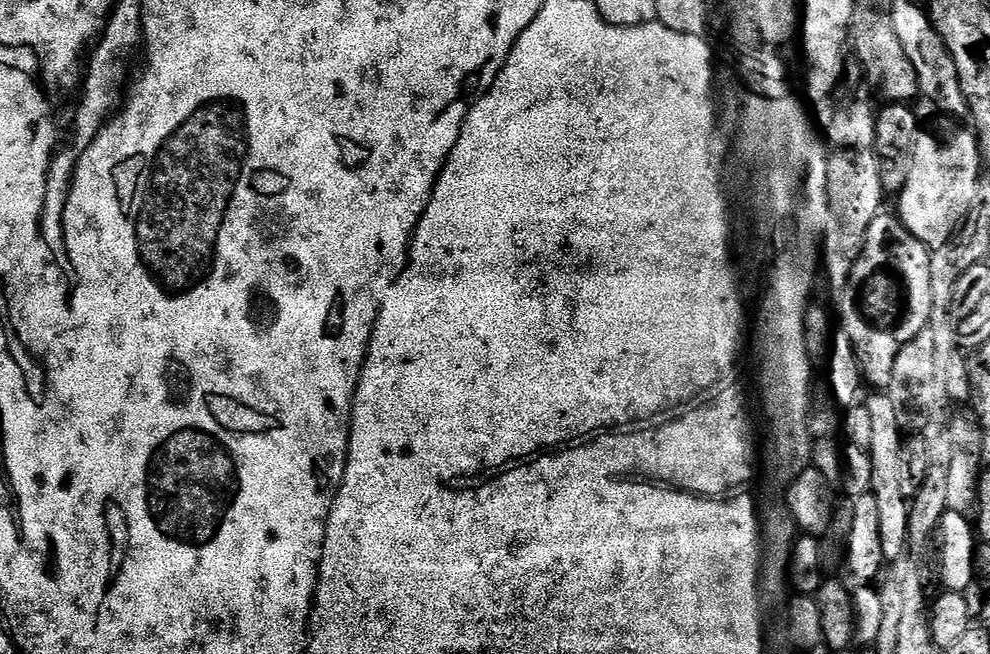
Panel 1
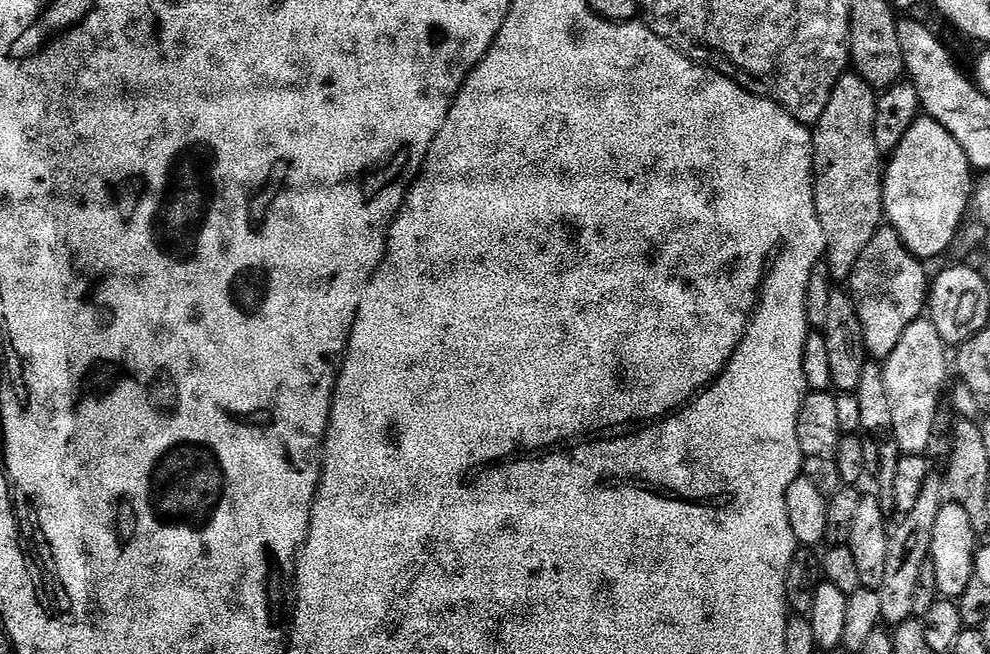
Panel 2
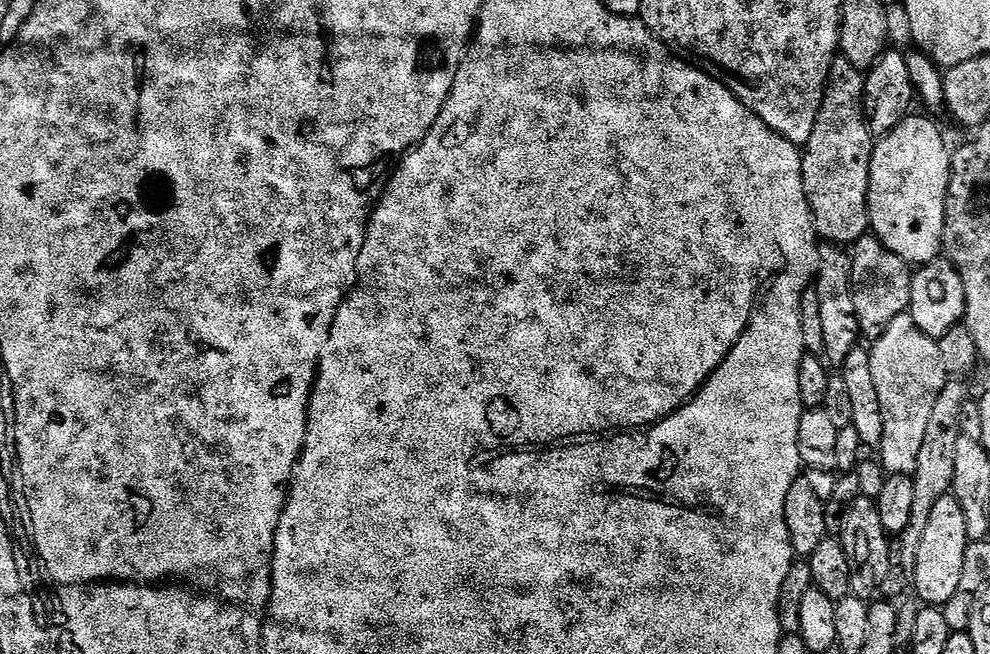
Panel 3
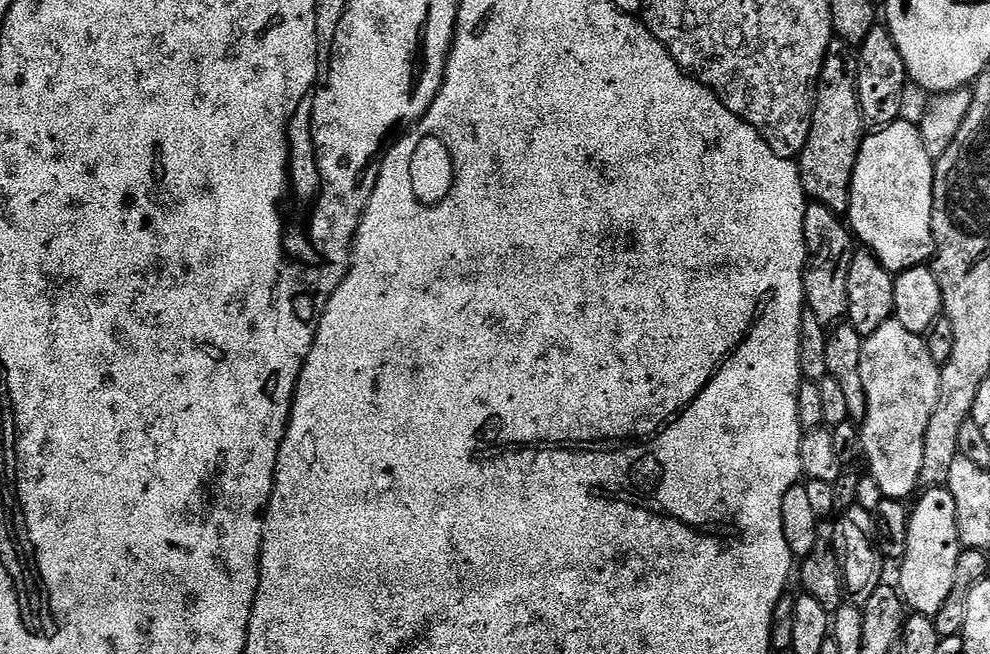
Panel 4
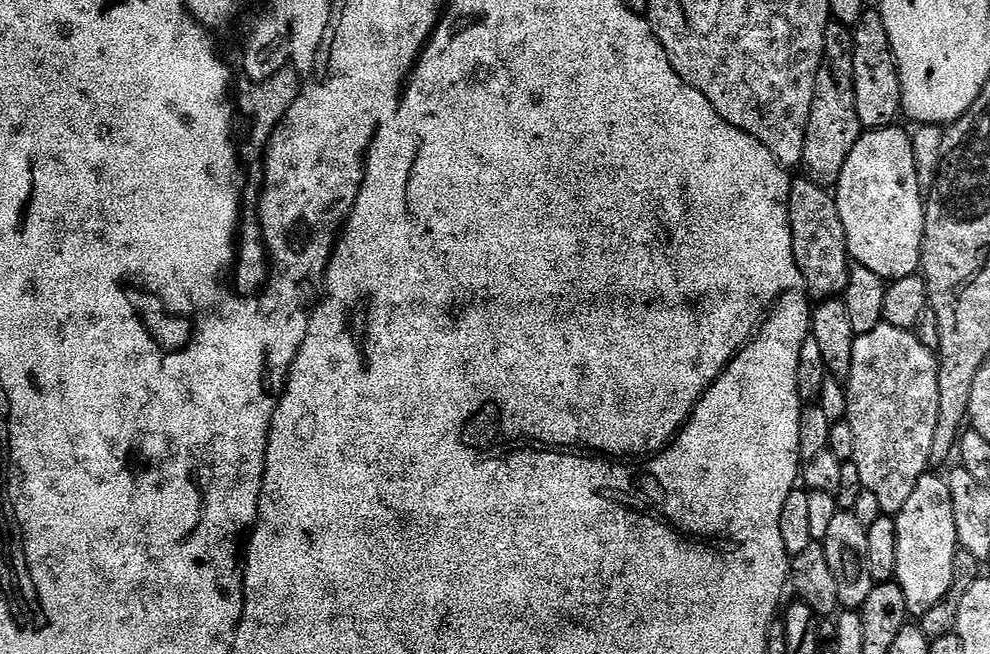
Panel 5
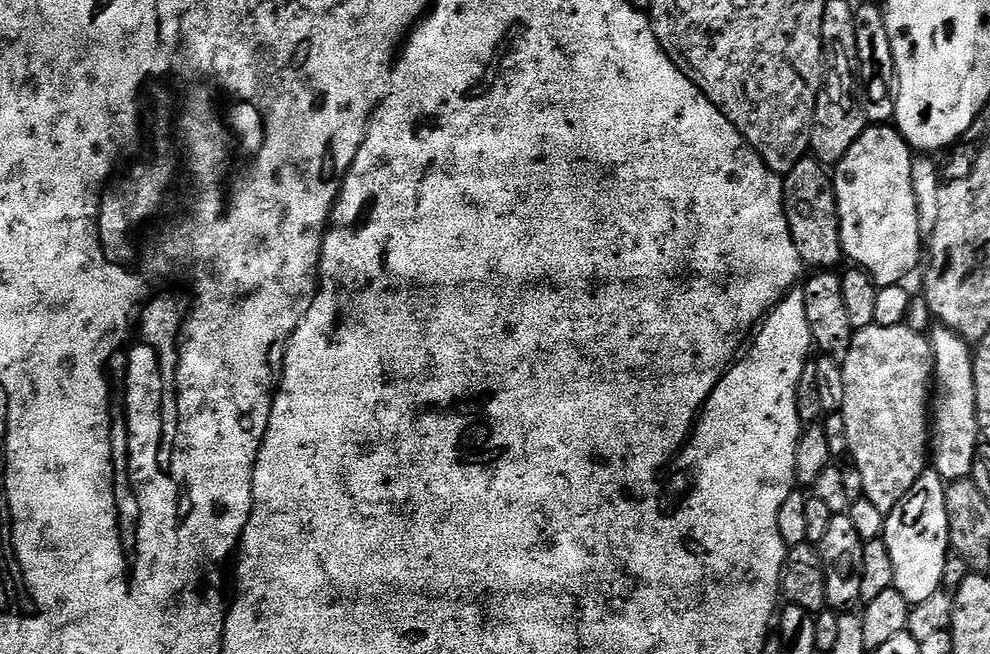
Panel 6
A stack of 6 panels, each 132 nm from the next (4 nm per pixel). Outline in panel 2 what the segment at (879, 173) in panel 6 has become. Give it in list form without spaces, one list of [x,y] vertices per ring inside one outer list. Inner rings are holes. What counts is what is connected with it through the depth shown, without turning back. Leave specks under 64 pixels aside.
[[[927,114],[917,116],[914,126],[906,130],[906,138],[890,153],[884,170],[884,215],[902,242],[921,261],[951,249],[956,235],[970,212],[974,191],[974,169],[962,146],[954,142],[954,134]]]

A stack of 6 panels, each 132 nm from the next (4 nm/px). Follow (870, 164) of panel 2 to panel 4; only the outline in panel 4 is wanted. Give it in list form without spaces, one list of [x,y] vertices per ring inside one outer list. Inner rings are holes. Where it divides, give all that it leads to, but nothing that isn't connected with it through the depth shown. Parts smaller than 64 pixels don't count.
[[[833,38],[830,42],[824,55],[820,82],[816,85],[816,105],[810,134],[798,157],[802,186],[809,201],[841,214],[848,211],[854,166],[858,162],[860,141],[866,132],[866,125],[860,118],[856,89],[856,58],[853,45],[845,40]]]

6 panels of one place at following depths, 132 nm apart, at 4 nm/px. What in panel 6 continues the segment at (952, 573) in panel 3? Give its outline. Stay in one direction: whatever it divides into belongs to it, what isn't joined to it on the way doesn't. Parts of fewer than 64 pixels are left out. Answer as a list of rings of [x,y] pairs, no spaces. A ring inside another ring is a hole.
[[[925,470],[918,478],[918,482],[910,486],[902,502],[898,502],[898,506],[894,506],[894,510],[887,513],[884,521],[882,539],[886,542],[886,550],[890,550],[890,558],[894,562],[894,587],[902,594],[902,598],[906,598],[910,606],[918,602],[926,602],[926,598],[932,597],[934,590],[938,590],[944,582],[944,571],[952,542],[945,487],[946,481],[936,471]]]

